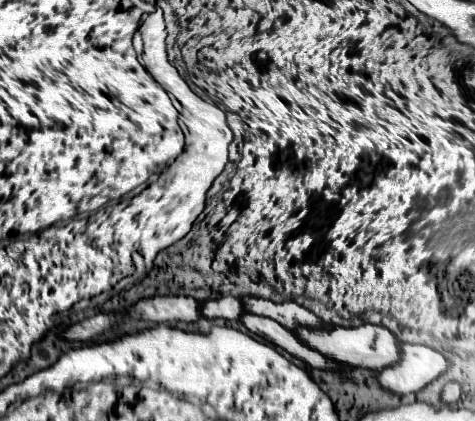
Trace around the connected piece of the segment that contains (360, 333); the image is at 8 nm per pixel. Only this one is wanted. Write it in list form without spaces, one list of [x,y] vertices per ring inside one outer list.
[[[361,324],[357,328],[333,326],[331,330],[317,332],[317,334],[305,332],[305,328],[301,328],[301,332],[295,332],[295,334],[311,348],[321,350],[329,358],[335,358],[337,362],[343,362],[343,364],[349,364],[355,368],[381,370],[381,368],[397,364],[401,360],[401,342],[397,340],[397,336],[391,330],[387,330],[385,326],[377,326],[377,324]]]

